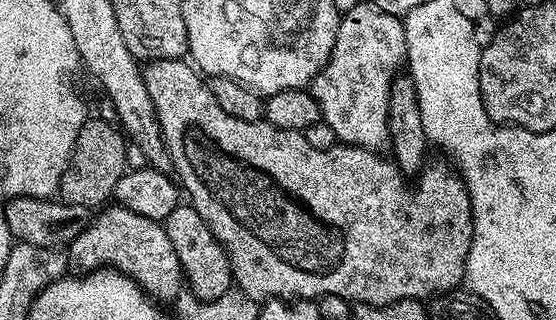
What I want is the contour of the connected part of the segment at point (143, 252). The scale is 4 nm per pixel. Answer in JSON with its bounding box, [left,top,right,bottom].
[67,205,183,301]

